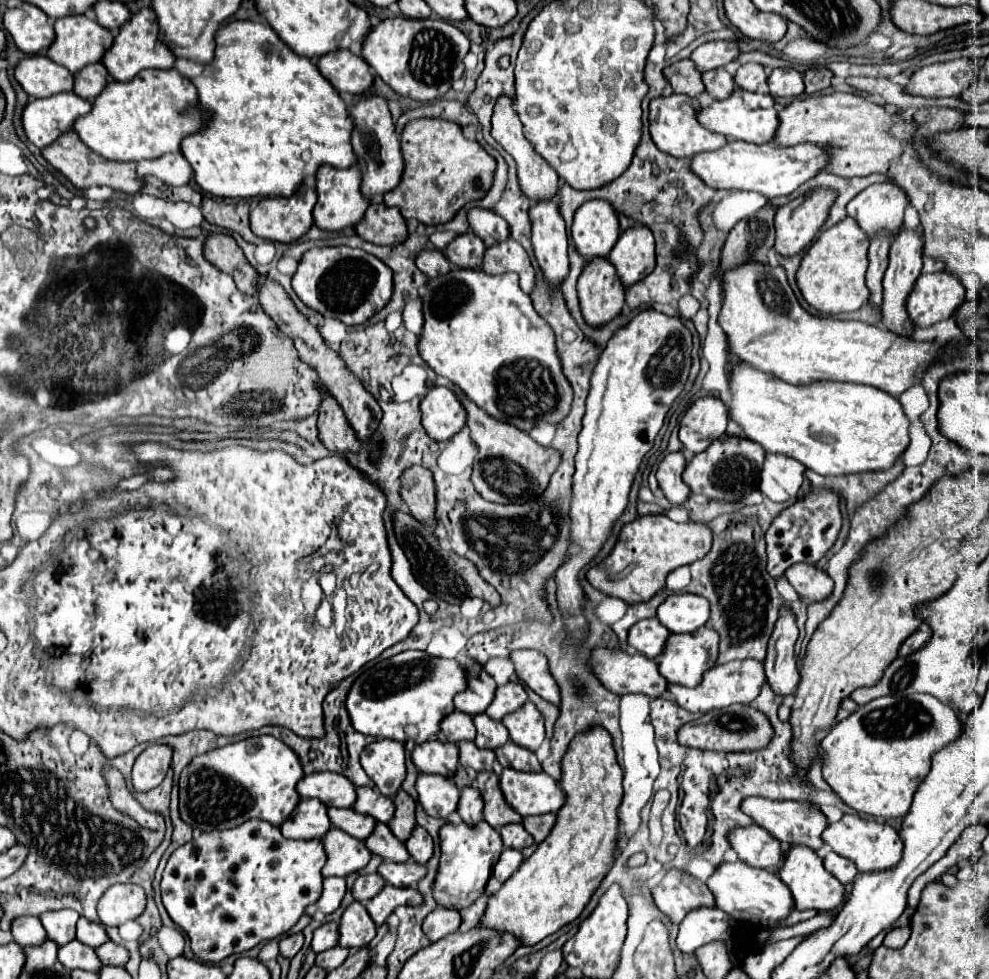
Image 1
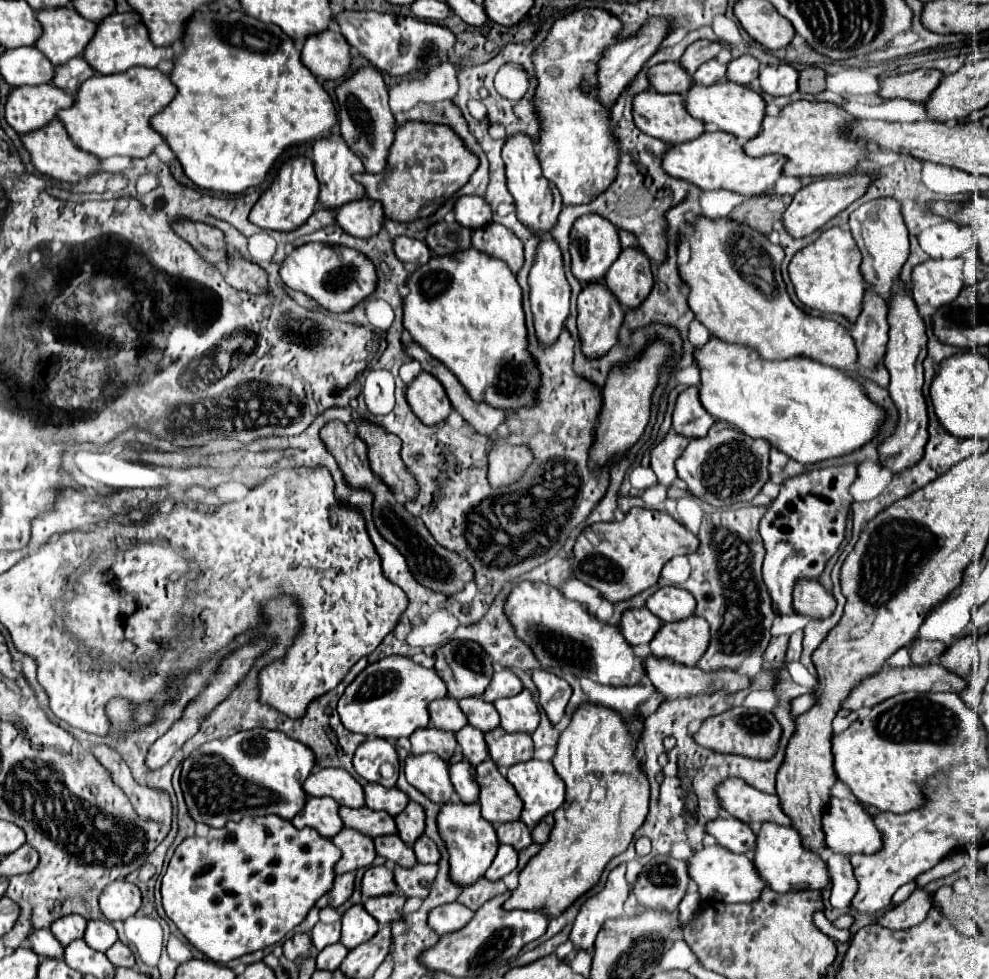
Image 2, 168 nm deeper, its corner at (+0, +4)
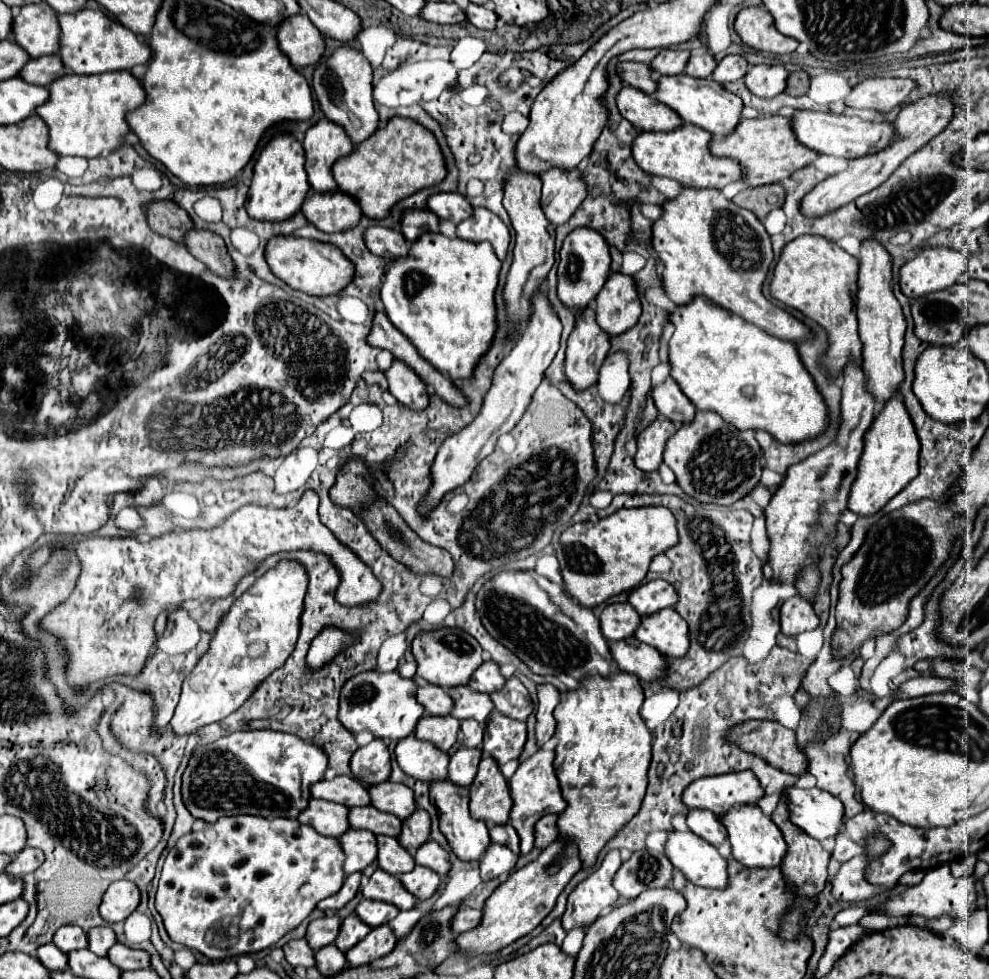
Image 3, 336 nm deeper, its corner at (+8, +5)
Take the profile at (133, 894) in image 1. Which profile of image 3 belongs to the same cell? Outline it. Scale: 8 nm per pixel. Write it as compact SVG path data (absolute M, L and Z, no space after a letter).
M114 881L102 899L100 905L100 915L108 923L118 923L126 921L132 911L140 905L140 891L132 881Z

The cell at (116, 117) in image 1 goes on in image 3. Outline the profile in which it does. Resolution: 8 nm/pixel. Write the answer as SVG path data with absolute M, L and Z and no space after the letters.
M112 71L98 75L66 73L62 75L62 79L50 83L48 91L48 101L36 107L36 113L50 129L48 147L56 155L76 155L86 159L108 155L114 149L122 147L122 137L130 133L124 115L140 107L146 99L140 81L128 71Z

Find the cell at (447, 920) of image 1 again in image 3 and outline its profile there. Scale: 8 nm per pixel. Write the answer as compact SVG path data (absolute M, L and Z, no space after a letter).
M460 907L458 915L452 921L452 931L454 935L460 935L464 931L470 931L474 927L478 927L478 921L482 917L482 911L478 909L470 909L470 907Z

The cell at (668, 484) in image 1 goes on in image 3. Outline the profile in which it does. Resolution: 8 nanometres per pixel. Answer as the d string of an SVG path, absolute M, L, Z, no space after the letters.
M656 417L646 429L636 435L636 455L634 463L638 469L650 473L662 463L662 453L666 439L676 431L676 425L664 417Z

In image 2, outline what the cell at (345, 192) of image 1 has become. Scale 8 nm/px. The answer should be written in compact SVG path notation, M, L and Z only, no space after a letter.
M334 134L332 138L326 140L316 140L314 142L314 170L316 170L316 178L320 182L320 204L324 210L336 210L348 202L354 200L362 200L366 198L366 190L362 184L358 184L354 180L354 174L362 174L364 172L364 164L362 160L346 146L346 142L342 140L340 134Z

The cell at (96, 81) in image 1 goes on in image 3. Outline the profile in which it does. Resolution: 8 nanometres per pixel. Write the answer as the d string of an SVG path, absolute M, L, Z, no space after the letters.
M44 55L38 59L30 59L22 67L22 73L18 73L18 77L22 77L26 83L46 87L46 83L52 83L54 79L58 79L64 73L66 69L62 61L58 59L58 55Z

